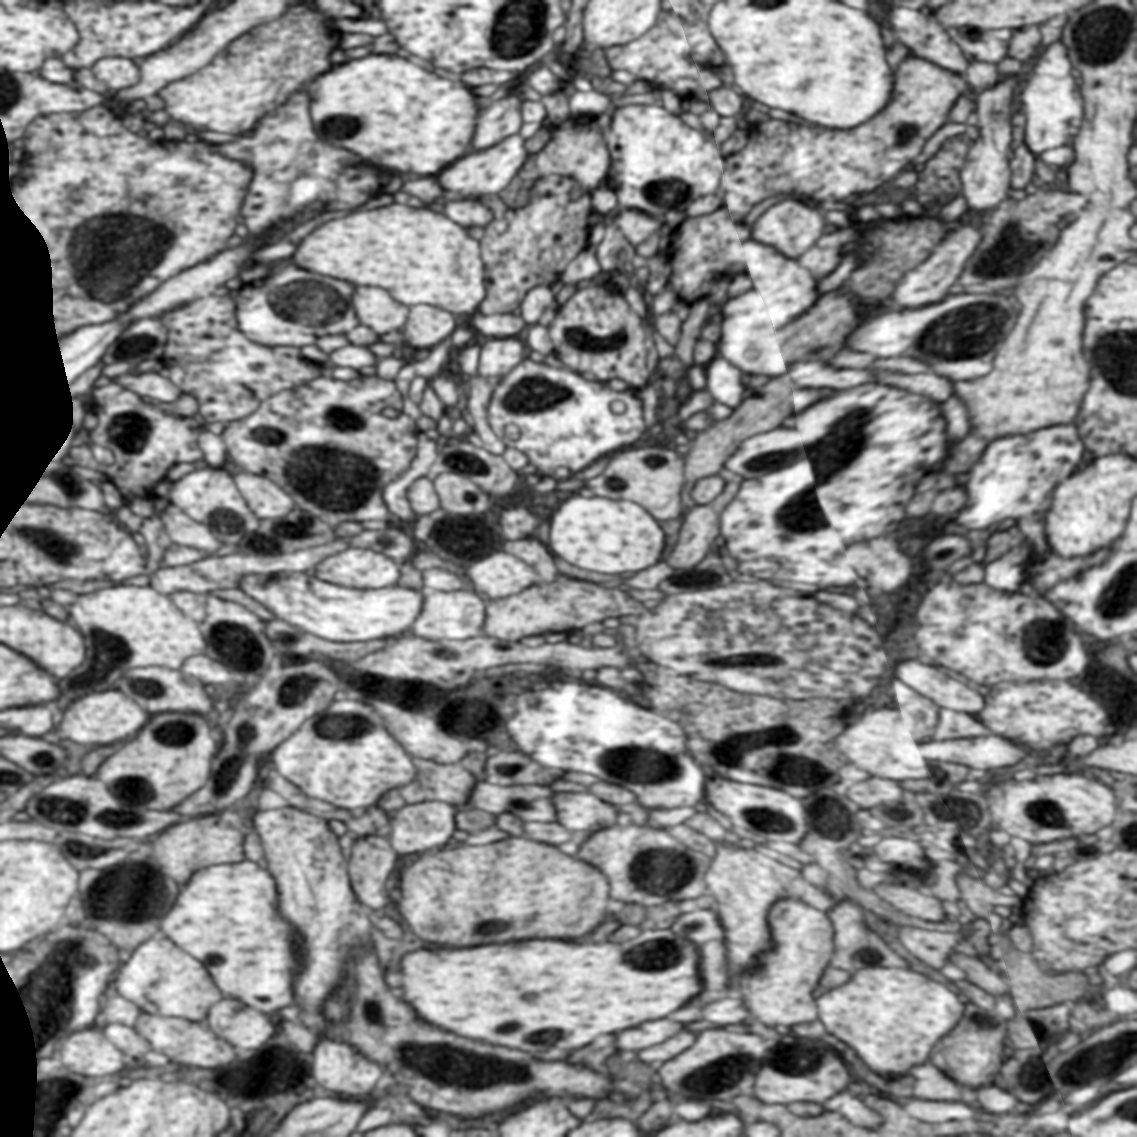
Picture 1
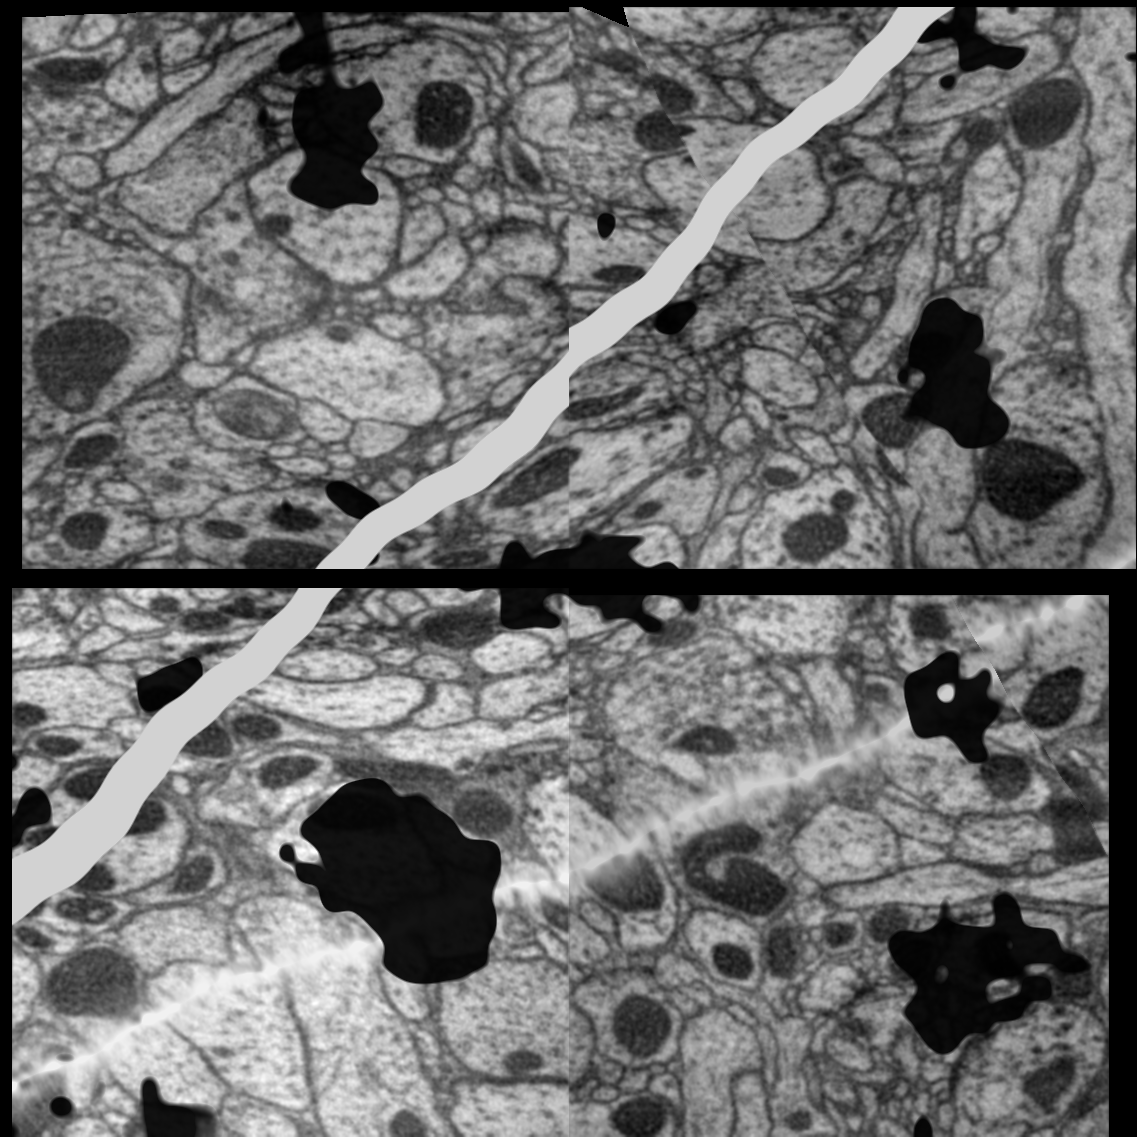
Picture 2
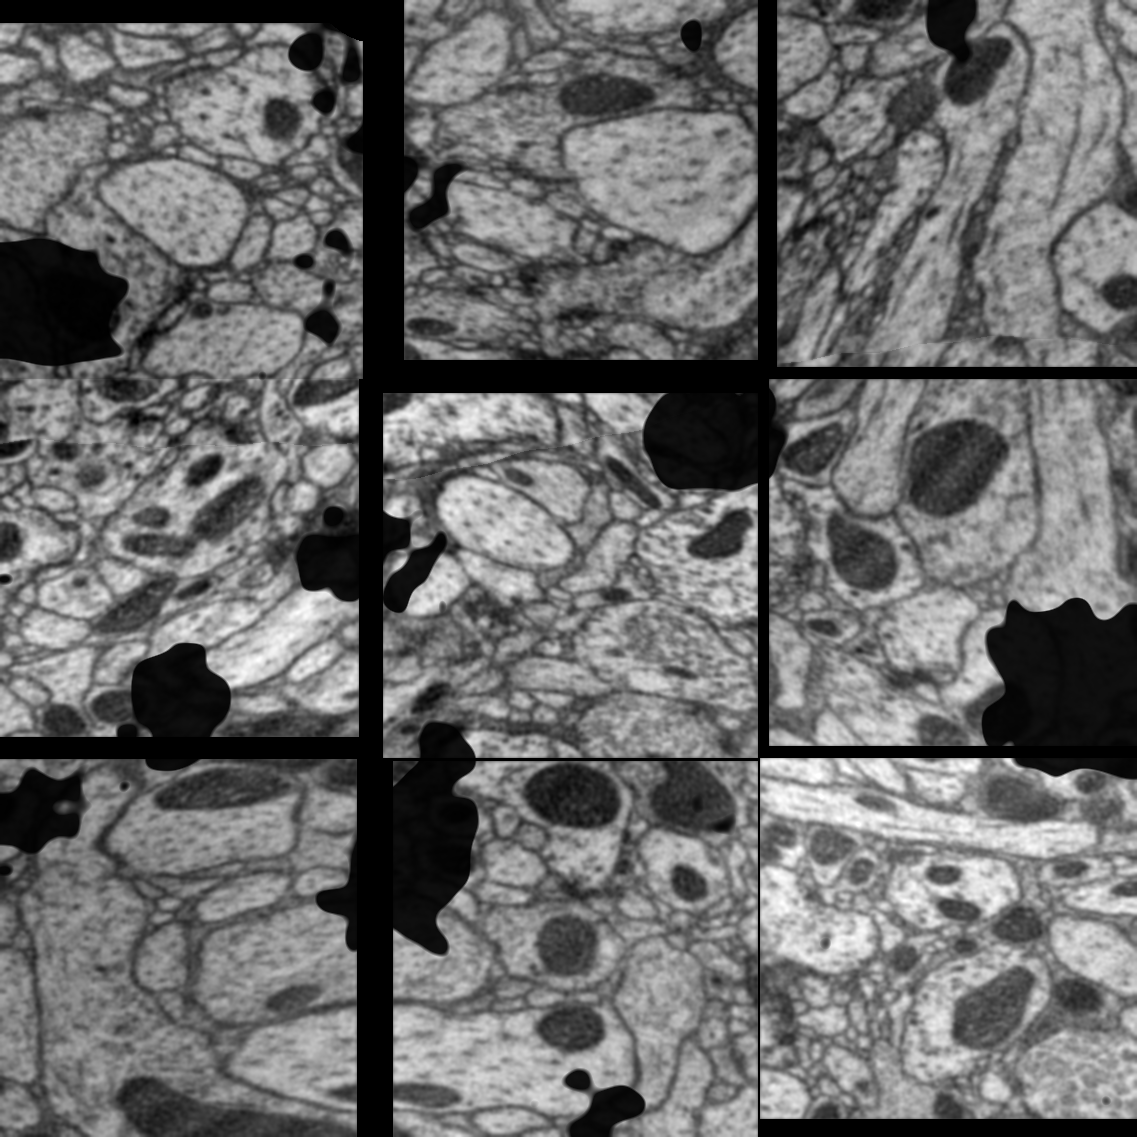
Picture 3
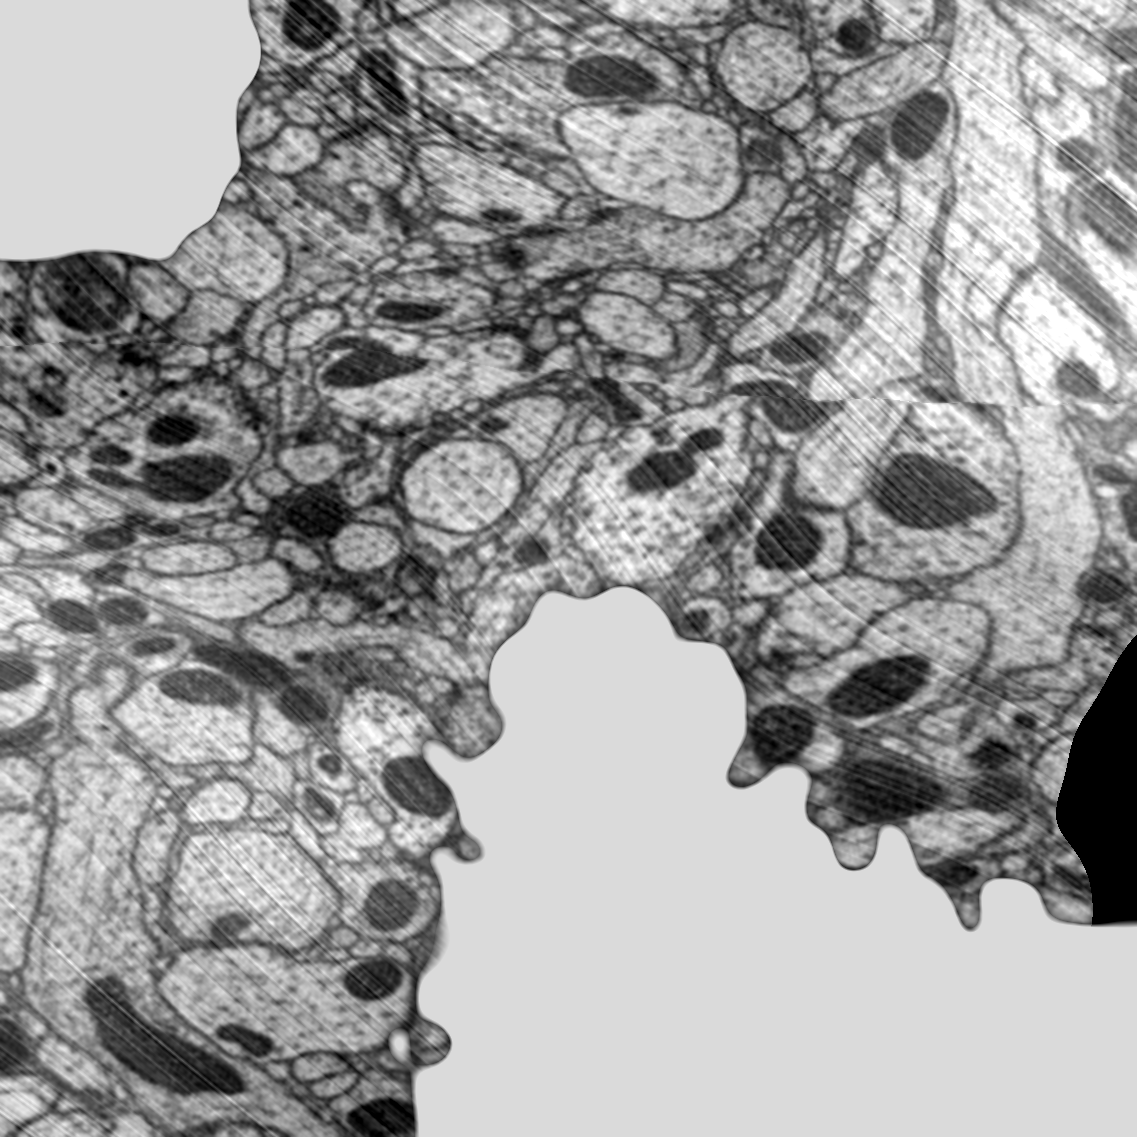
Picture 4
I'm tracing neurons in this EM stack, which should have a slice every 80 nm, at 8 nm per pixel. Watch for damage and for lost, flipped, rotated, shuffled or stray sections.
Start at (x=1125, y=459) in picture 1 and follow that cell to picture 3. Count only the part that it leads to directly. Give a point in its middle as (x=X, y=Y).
(x=928, y=634)

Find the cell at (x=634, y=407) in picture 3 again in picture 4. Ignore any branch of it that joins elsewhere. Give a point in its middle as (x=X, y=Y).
(x=627, y=324)

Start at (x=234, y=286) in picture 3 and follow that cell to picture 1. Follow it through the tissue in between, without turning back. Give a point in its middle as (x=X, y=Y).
(x=464, y=213)

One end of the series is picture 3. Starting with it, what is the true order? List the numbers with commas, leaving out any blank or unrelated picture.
3, 4, 2, 1

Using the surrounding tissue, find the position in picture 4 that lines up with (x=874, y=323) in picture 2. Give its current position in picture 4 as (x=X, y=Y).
(x=760, y=309)

